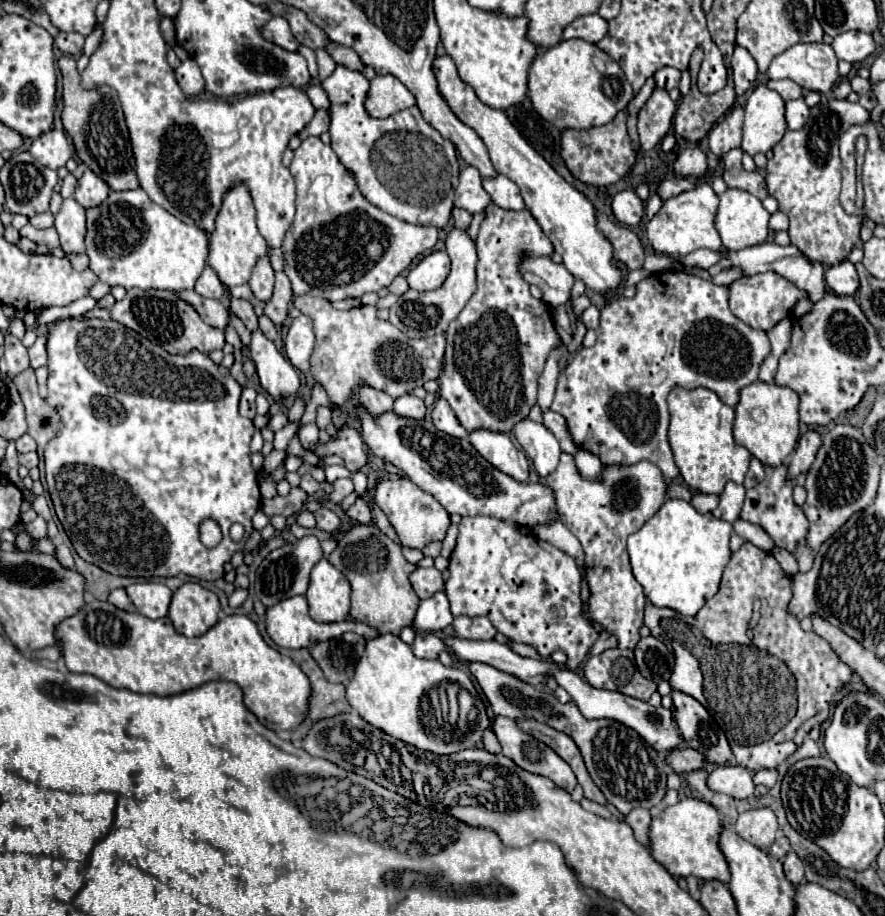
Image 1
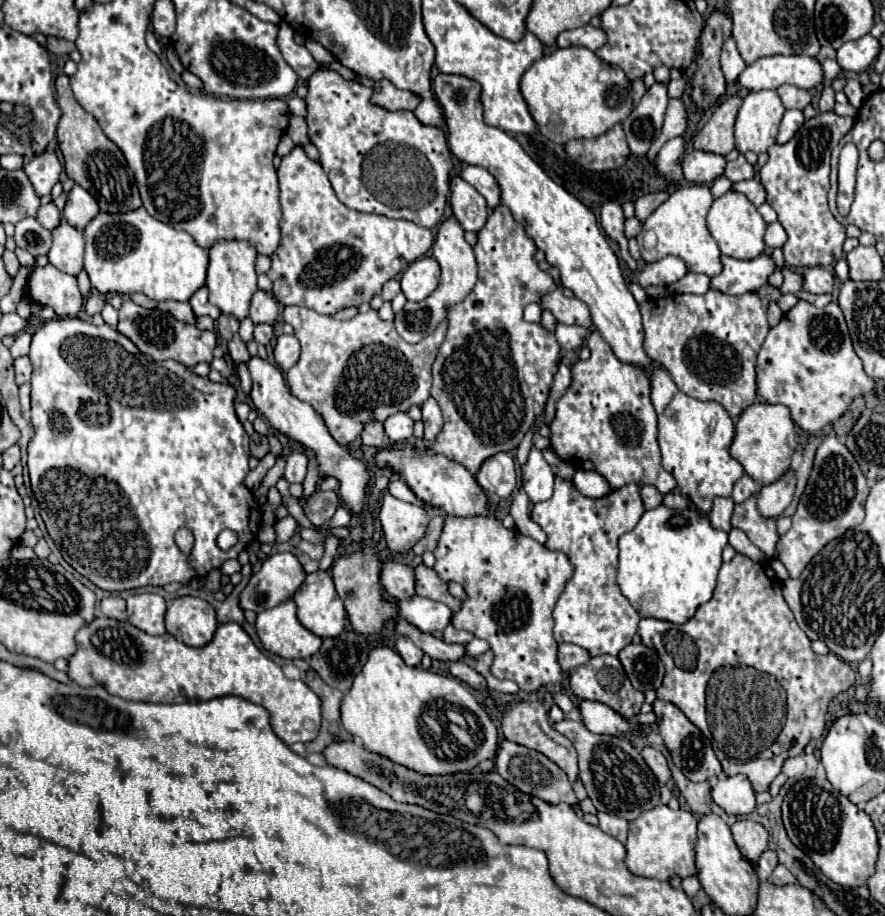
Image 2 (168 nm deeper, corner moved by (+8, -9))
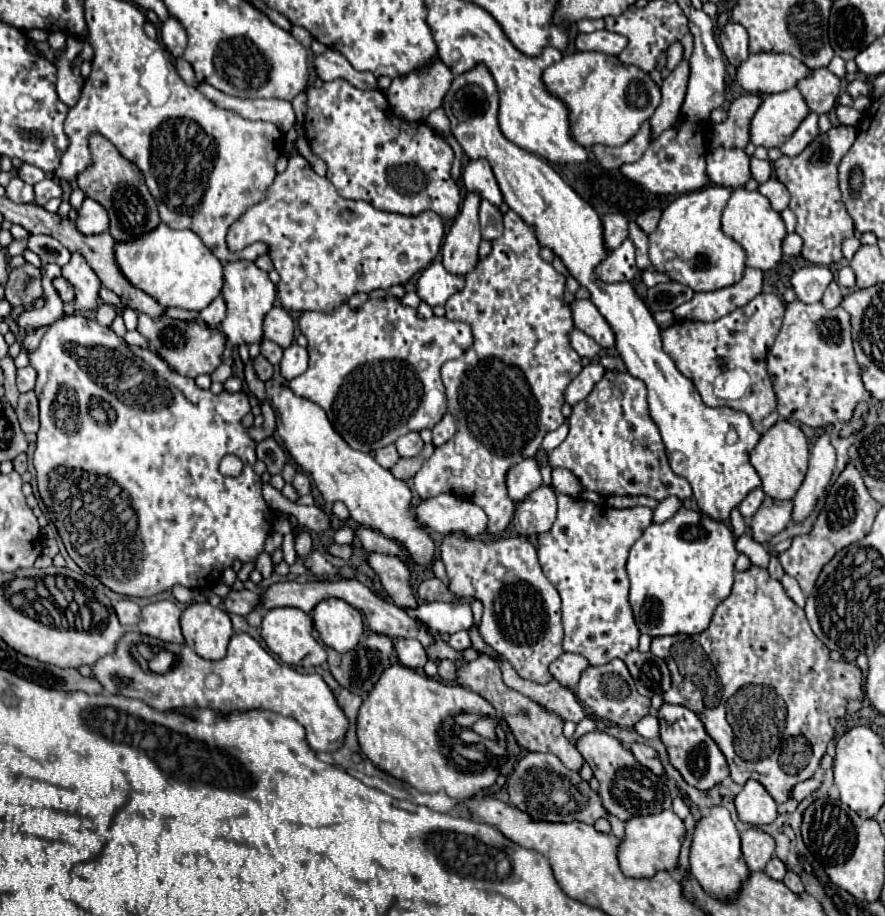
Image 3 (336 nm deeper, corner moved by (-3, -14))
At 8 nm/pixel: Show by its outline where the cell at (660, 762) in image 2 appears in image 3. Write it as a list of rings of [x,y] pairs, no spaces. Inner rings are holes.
[[[640,742],[630,744],[628,750],[634,754],[634,758],[636,758],[642,766],[646,766],[648,770],[652,770],[656,776],[664,776],[664,768],[662,768],[662,764],[660,764],[660,760],[658,760],[656,750],[652,750],[650,746],[640,744]]]

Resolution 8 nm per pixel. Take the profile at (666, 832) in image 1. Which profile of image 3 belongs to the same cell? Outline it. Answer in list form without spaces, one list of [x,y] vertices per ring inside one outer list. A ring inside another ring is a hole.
[[[672,810],[630,818],[626,820],[624,840],[618,846],[620,868],[630,878],[650,878],[658,870],[672,872],[678,862],[682,840],[684,840],[684,822]]]

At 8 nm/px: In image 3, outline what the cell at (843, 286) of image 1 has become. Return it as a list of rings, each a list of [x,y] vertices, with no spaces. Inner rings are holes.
[[[804,266],[796,270],[790,278],[790,286],[796,292],[800,302],[812,304],[818,302],[826,290],[826,286],[832,282],[832,272],[826,266]]]

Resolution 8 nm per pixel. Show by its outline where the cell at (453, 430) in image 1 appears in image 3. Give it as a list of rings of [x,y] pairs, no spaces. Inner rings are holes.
[[[444,414],[444,418],[432,428],[432,444],[442,446],[456,434],[456,422],[450,414]]]

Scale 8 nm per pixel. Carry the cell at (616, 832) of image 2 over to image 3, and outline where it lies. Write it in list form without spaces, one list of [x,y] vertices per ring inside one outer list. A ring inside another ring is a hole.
[[[530,752],[522,756],[508,778],[508,794],[510,804],[530,814],[530,818],[538,822],[584,822],[594,824],[598,818],[606,818],[612,826],[612,833],[624,838],[624,822],[610,816],[602,806],[600,794],[590,788],[590,784],[574,770],[568,770],[556,756],[552,754],[536,754]]]

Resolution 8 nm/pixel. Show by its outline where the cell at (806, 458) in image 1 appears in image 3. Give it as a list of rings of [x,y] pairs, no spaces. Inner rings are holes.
[[[764,498],[762,506],[758,508],[758,512],[750,520],[750,532],[752,532],[754,542],[760,542],[760,544],[770,542],[772,536],[764,536],[764,532],[766,534],[782,532],[790,522],[790,514],[792,514],[790,500]]]

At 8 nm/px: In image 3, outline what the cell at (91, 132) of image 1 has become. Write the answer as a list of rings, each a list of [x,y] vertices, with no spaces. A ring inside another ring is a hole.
[[[100,134],[90,136],[90,152],[92,152],[94,164],[90,168],[86,168],[78,176],[76,182],[88,198],[94,198],[96,202],[100,202],[106,208],[106,212],[110,216],[110,236],[116,242],[130,242],[130,240],[140,238],[142,234],[154,230],[154,226],[160,224],[160,216],[156,210],[156,202],[154,202],[150,190],[146,188],[140,170],[130,160],[126,160],[112,146],[112,142],[108,142]]]

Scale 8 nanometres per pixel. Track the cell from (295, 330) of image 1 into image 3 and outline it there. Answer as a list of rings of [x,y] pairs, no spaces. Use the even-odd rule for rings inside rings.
[[[294,342],[290,348],[284,350],[284,356],[280,362],[280,374],[286,380],[292,380],[292,378],[304,374],[306,368],[308,368],[308,352],[306,352],[306,348],[302,348]]]

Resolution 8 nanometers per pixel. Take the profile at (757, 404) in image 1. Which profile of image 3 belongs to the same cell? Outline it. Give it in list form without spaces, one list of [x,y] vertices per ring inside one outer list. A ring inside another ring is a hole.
[[[778,420],[768,432],[762,434],[758,446],[752,450],[750,460],[762,478],[762,490],[774,500],[792,500],[798,492],[808,470],[808,440],[796,424]]]

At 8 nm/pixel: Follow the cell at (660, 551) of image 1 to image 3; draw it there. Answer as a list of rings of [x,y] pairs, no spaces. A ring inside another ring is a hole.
[[[680,508],[672,518],[668,518],[666,522],[662,524],[650,524],[642,538],[630,548],[630,556],[628,556],[628,564],[626,564],[626,570],[628,570],[628,578],[630,578],[630,606],[632,606],[632,612],[634,612],[634,620],[638,622],[638,628],[640,628],[640,634],[648,634],[650,638],[658,638],[658,636],[674,636],[674,634],[700,634],[702,630],[708,628],[710,624],[710,618],[716,610],[716,606],[726,600],[730,596],[730,590],[732,590],[732,582],[734,582],[734,562],[738,558],[738,552],[734,548],[736,544],[736,538],[732,534],[732,530],[724,524],[724,522],[718,522],[718,520],[712,520],[708,518],[706,514],[700,514],[692,508]]]

